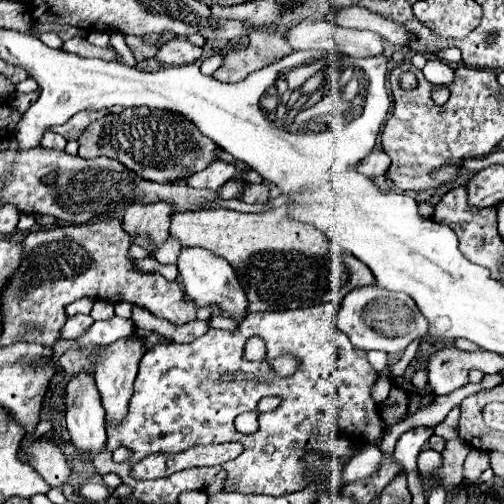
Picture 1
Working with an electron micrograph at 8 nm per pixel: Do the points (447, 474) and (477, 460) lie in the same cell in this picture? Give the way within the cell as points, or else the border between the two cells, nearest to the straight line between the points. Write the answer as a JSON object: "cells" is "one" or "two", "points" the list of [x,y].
{"cells":"two","points":[[465,478],[463,474],[463,464],[466,460],[466,457],[468,456],[468,453],[471,451],[471,448]]}

